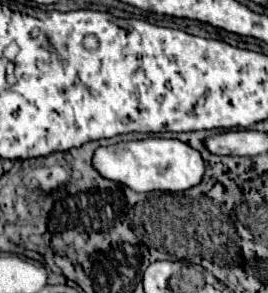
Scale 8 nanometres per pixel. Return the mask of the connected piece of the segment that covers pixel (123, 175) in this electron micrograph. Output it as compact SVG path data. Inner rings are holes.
M156 137L100 147L94 153L94 167L102 177L124 183L138 193L186 191L200 185L206 171L206 163L196 149L178 139L156 139Z

